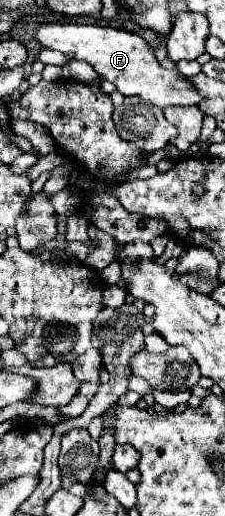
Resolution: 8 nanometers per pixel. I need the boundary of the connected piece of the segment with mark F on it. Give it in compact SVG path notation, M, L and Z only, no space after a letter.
M37 24L37 40L63 54L75 54L95 68L99 76L113 82L123 96L141 96L143 100L167 108L167 106L197 106L203 98L187 76L179 70L169 70L159 64L151 46L137 34L125 28L97 26L97 24Z

